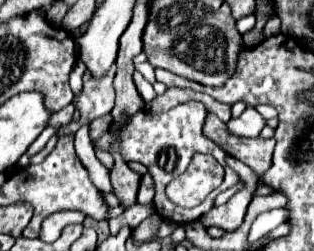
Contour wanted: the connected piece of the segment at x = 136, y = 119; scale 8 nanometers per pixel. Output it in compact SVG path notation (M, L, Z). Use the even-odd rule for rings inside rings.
M191 100L191 102L185 102L185 104L177 106L177 108L171 108L171 110L163 112L163 114L153 114L153 112L149 112L149 110L141 110L141 112L137 112L137 114L129 116L119 130L115 130L115 128L107 130L103 136L93 142L93 146L94 148L111 152L111 148L115 146L115 140L117 140L119 154L121 154L123 160L127 160L127 162L137 160L137 162L141 162L141 164L145 164L145 166L149 168L149 174L153 176L153 180L155 180L155 190L157 190L157 192L155 192L155 210L161 214L161 218L173 220L173 222L177 222L177 224L187 224L187 222L199 220L207 210L211 210L211 208L213 208L213 198L215 198L219 192L223 192L223 190L227 190L227 188L231 188L231 186L237 184L237 172L227 166L225 156L215 156L215 160L219 160L219 164L225 168L225 180L223 180L223 184L221 184L217 190L213 190L199 206L195 206L195 208L191 208L191 210L189 210L189 208L179 208L179 206L175 206L175 204L165 196L165 186L167 186L167 182L171 182L177 174L183 174L183 172L187 170L187 166L189 166L189 162L191 162L191 156L193 156L195 152L215 154L215 148L217 148L215 142L211 142L211 140L209 140L207 136L203 136L203 132L201 132L205 118L207 118L207 108L205 108L201 102L193 102L193 100Z

